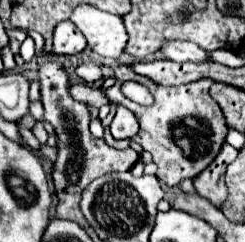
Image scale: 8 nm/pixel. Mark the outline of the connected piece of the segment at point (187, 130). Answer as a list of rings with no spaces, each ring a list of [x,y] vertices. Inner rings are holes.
[[[129,64],[119,66],[115,70],[115,78],[117,78],[117,84],[103,90],[103,94],[111,102],[111,116],[115,116],[117,106],[125,106],[137,116],[141,128],[139,128],[137,136],[133,136],[131,140],[141,144],[143,150],[153,154],[153,162],[157,164],[155,176],[163,184],[177,186],[185,178],[195,178],[215,160],[215,156],[221,150],[221,144],[225,142],[229,128],[225,124],[225,116],[223,116],[219,104],[209,96],[209,88],[211,88],[213,80],[203,78],[203,80],[183,84],[183,86],[161,86],[161,84],[155,84],[153,80],[147,80],[145,76],[139,76],[137,72],[131,72]],[[123,80],[137,80],[137,82],[147,84],[155,102],[151,106],[141,106],[137,102],[131,102],[129,98],[125,98],[121,92]]]

